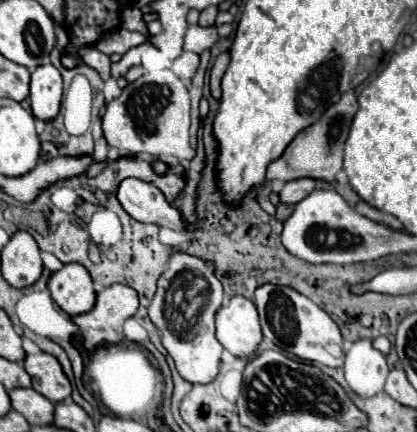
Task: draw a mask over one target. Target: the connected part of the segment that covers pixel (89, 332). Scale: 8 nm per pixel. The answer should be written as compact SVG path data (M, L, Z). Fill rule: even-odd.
M110 285L102 289L94 309L74 317L84 337L84 347L94 351L100 345L120 343L124 339L122 325L126 319L134 317L138 305L138 293L128 285Z

